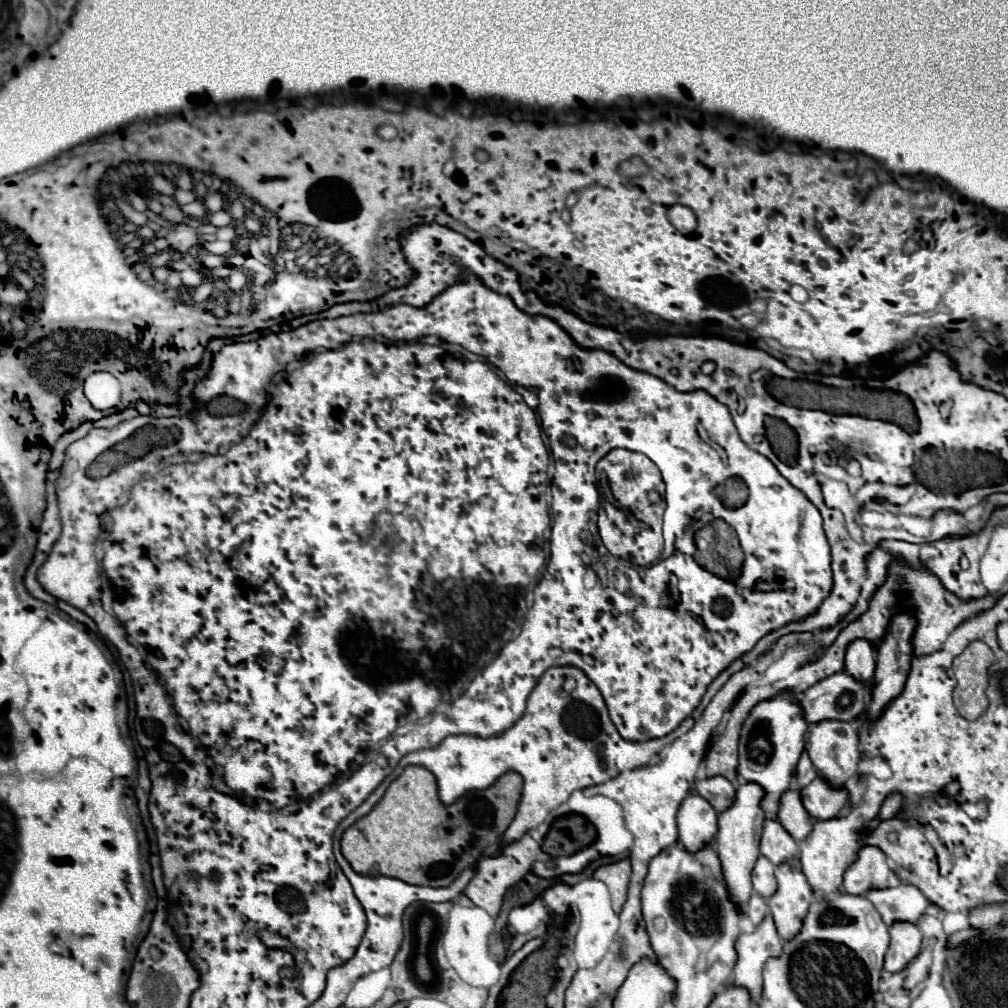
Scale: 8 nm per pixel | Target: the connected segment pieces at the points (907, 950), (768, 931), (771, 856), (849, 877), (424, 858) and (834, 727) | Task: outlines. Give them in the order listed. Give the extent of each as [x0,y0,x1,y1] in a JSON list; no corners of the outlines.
[[883,923,921,973],[731,917,783,1005],[761,819,797,867],[843,847,889,895],[341,767,523,887],[809,721,861,789]]

